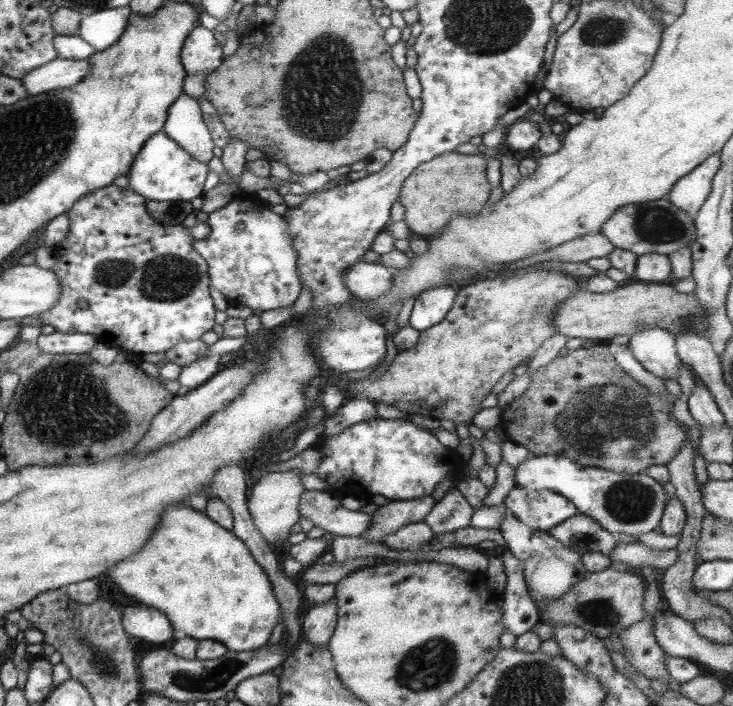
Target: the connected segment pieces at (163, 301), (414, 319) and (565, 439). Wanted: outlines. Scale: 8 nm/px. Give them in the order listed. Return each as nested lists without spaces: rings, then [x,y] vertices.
[[[111,184],[110,186],[97,189],[85,195],[85,197],[77,199],[77,202],[73,202],[71,209],[65,213],[67,220],[69,220],[68,233],[63,238],[63,241],[58,246],[55,246],[57,250],[55,257],[63,256],[63,258],[56,258],[57,264],[51,269],[60,282],[58,301],[51,310],[37,315],[37,318],[42,323],[43,329],[52,329],[67,334],[74,332],[92,334],[99,343],[106,343],[118,350],[129,351],[140,356],[165,352],[182,340],[200,340],[202,334],[211,331],[215,324],[214,317],[216,310],[213,307],[213,302],[211,301],[211,297],[209,297],[209,291],[207,289],[210,281],[208,279],[208,266],[203,258],[194,254],[193,246],[191,246],[193,242],[191,230],[185,228],[183,225],[161,226],[157,222],[153,222],[153,218],[145,210],[145,201],[141,196],[134,194],[129,187],[120,189]]]
[[[447,284],[432,287],[417,295],[412,305],[408,326],[422,332],[435,326],[447,315],[456,292]]]
[[[596,343],[588,348],[580,347],[579,349],[564,351],[549,364],[536,368],[530,375],[527,389],[501,410],[499,425],[505,436],[507,436],[507,440],[525,447],[533,455],[555,454],[555,456],[567,456],[567,458],[573,458],[573,462],[581,466],[597,466],[597,468],[602,470],[636,474],[642,473],[649,466],[666,466],[687,438],[686,434],[680,429],[676,419],[671,417],[669,413],[673,401],[674,398],[667,391],[666,396],[660,396],[660,394],[652,396],[651,391],[637,384],[626,372],[621,370],[620,366],[617,366],[617,363],[613,360],[612,346],[607,343]]]

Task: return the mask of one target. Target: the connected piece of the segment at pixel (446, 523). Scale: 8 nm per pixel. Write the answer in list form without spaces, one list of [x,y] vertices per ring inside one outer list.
[[[453,486],[431,507],[422,521],[431,529],[433,535],[440,535],[469,526],[471,510],[461,493]]]

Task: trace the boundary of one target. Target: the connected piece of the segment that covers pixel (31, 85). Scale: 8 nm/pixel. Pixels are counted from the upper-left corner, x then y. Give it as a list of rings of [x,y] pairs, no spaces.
[[[55,57],[21,78],[22,87],[31,96],[56,88],[71,88],[81,82],[88,70],[90,70],[89,59],[67,60]]]

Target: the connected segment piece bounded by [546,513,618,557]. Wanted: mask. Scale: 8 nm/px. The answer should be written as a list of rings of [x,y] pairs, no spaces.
[[[581,513],[549,527],[546,533],[556,538],[563,546],[569,547],[569,550],[576,551],[578,555],[600,552],[609,557],[618,542],[616,533],[607,532],[596,520]]]

